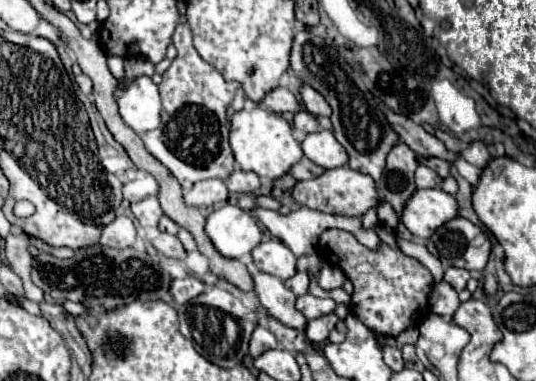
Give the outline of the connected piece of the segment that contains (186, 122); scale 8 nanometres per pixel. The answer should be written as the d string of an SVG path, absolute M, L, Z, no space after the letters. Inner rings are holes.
M185 21L175 29L173 45L177 49L177 57L163 73L163 81L159 85L159 95L163 99L161 125L155 131L141 135L141 139L147 151L177 177L183 189L205 179L225 181L235 163L229 145L229 117L243 109L245 93L239 83L225 81L213 65L201 59L191 43L191 29Z

